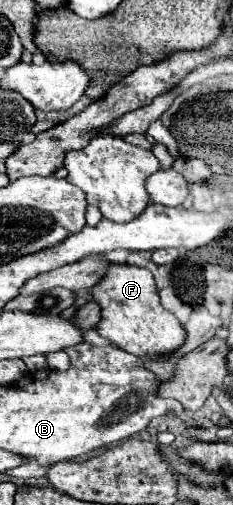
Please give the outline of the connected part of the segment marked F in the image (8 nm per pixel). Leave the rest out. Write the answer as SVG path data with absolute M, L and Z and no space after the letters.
M110 260L106 274L96 286L90 288L90 296L100 306L100 322L94 326L94 330L138 358L172 352L174 348L180 348L182 340L186 338L178 318L170 310L162 308L154 276L146 268Z

